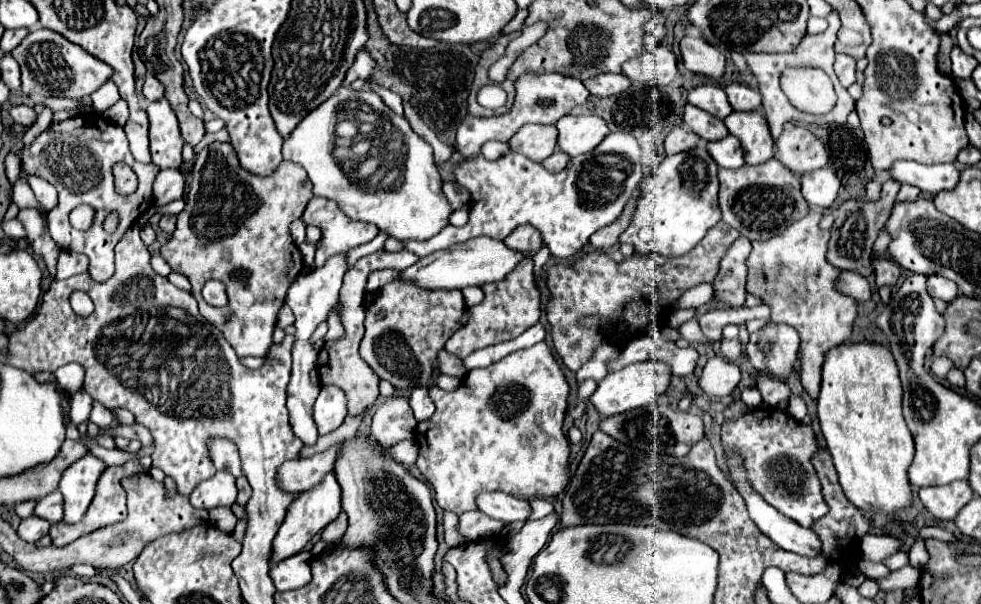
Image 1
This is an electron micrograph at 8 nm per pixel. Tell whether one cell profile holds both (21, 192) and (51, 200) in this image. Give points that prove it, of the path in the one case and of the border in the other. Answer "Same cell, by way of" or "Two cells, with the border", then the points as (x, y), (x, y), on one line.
Two cells, with the border (28, 175), (27, 181), (29, 183), (29, 187), (31, 187), (33, 193), (35, 193), (37, 201), (39, 201), (39, 203), (48, 210)

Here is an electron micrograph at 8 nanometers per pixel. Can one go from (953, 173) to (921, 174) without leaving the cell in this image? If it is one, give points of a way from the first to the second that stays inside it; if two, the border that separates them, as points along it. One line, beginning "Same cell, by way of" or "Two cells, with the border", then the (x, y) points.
Same cell, by way of (937, 173)

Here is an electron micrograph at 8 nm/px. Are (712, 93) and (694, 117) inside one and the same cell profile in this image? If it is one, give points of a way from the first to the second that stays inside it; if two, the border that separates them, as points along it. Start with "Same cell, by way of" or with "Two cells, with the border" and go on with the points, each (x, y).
Two cells, with the border (688, 102), (695, 107), (699, 107), (699, 109), (703, 109), (703, 111), (707, 111), (713, 117), (723, 120)

